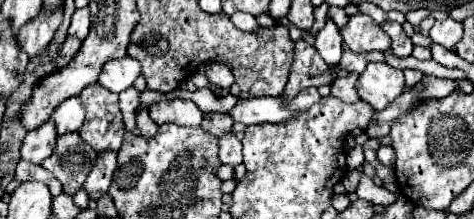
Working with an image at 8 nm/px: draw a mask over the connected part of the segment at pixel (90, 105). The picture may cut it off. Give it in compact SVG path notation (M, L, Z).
M93 83L81 91L81 103L85 105L85 123L79 131L83 141L97 153L119 151L123 135L117 95L105 91L99 83Z

